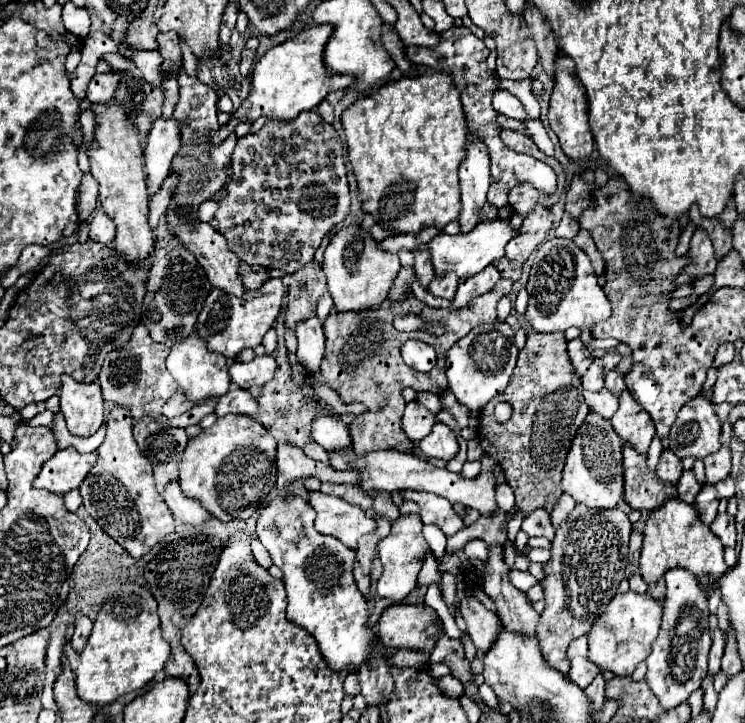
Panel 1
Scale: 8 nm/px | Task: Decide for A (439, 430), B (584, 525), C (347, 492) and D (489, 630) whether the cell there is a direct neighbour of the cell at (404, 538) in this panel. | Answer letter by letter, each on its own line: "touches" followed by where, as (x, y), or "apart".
A: apart
B: apart
C: apart
D: apart

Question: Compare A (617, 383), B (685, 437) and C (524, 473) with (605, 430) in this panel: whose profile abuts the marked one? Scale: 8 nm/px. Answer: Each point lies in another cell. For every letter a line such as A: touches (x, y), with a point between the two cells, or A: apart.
A: apart
B: apart
C: touches (568, 451)

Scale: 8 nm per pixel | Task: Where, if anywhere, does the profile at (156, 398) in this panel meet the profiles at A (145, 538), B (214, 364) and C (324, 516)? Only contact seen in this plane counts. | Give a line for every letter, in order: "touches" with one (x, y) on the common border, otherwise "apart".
A: touches (126, 410)
B: touches (169, 371)
C: apart

